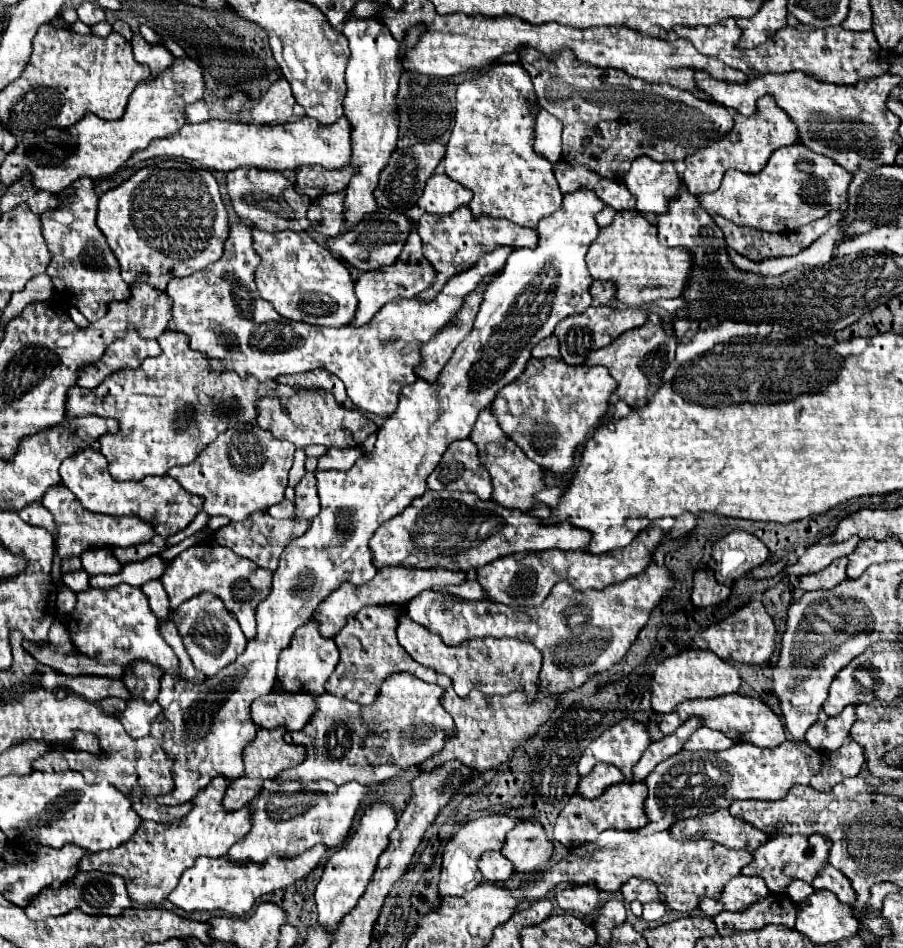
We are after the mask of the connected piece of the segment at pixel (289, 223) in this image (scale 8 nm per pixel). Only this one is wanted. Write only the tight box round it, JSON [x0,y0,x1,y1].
[227,168,311,232]

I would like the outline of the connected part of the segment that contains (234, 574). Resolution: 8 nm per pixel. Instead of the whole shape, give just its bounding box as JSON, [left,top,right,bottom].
[161,542,273,638]

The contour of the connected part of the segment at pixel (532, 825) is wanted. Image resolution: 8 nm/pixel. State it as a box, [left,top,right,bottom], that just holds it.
[501,820,553,874]

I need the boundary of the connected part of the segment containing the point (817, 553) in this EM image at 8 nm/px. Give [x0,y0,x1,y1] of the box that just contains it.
[797,538,859,576]

